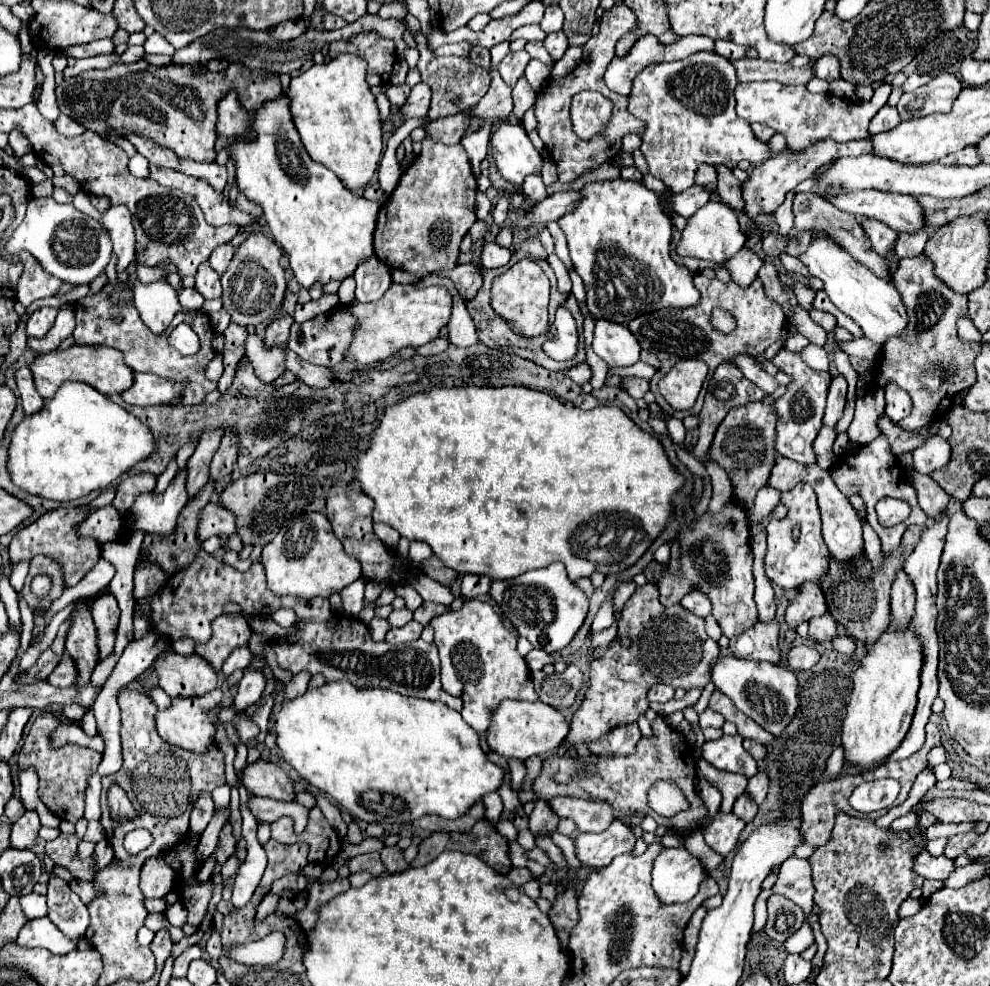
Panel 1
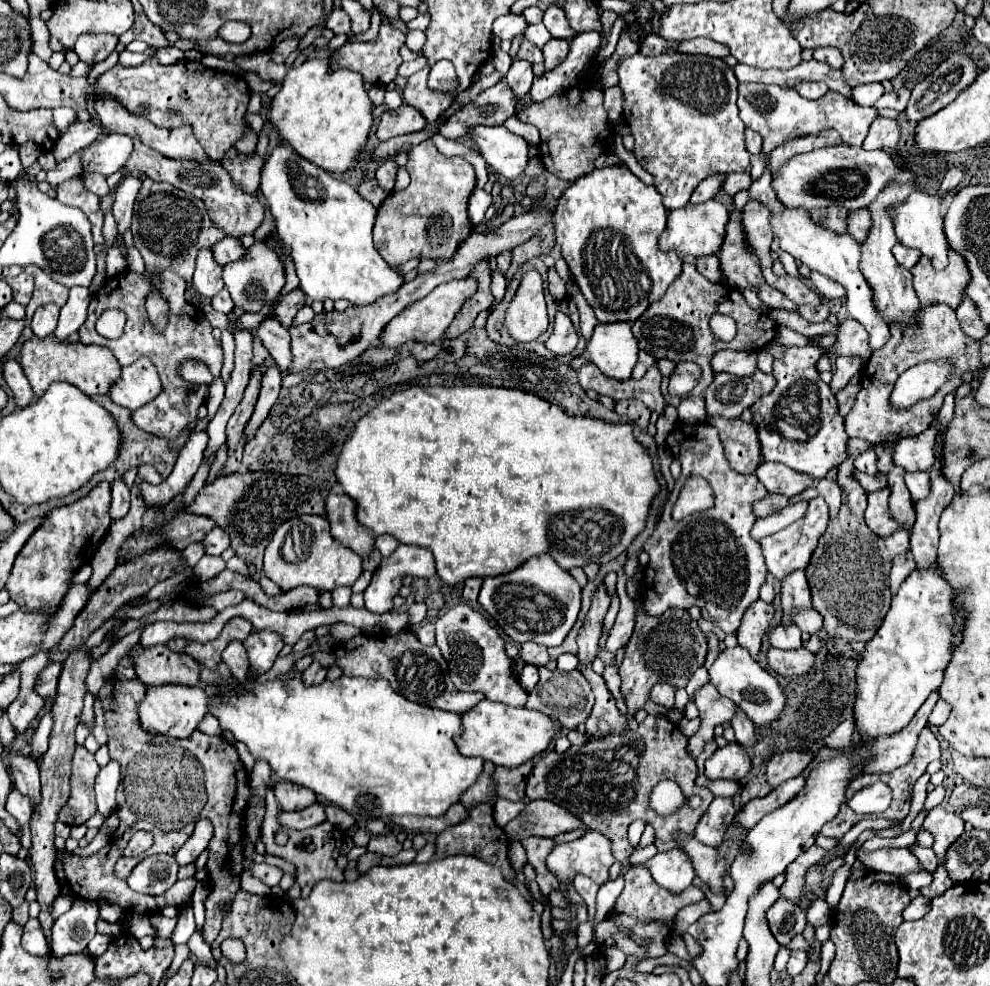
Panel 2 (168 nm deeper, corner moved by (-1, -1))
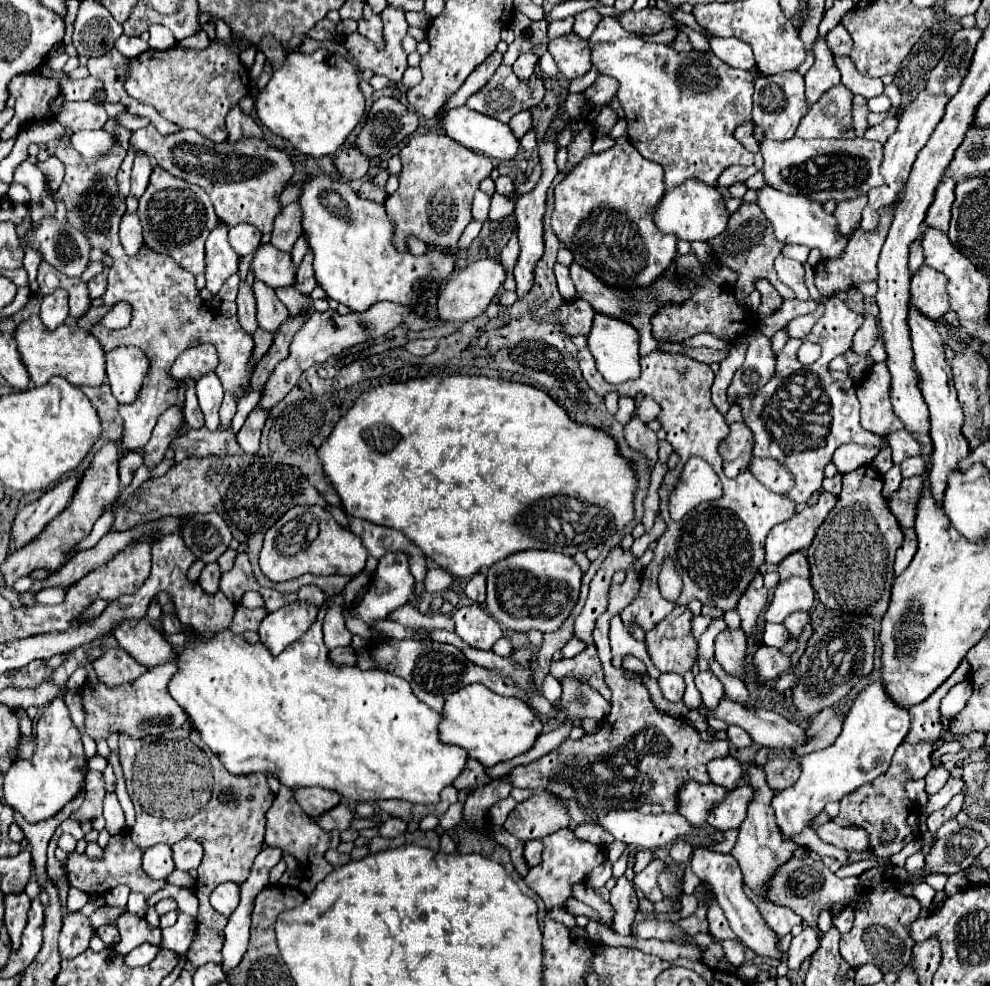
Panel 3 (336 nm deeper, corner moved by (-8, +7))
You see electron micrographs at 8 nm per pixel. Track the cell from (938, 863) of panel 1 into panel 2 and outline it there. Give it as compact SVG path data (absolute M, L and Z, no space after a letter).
M897 848L897 850L875 850L875 852L861 852L857 850L855 854L869 870L879 870L879 872L887 872L887 874L897 874L897 876L905 876L909 872L927 872L925 868L921 868L919 860L915 858L915 854L909 848Z

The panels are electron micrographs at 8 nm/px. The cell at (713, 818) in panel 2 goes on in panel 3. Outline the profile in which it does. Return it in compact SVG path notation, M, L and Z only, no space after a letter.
M686 780L678 788L678 814L682 814L692 826L706 824L706 810L714 806L714 802L722 802L728 790L714 784L700 784L696 780Z

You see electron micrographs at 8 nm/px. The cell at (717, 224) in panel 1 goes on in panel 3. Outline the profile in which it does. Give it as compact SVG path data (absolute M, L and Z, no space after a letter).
M690 178L684 184L672 190L666 190L660 202L652 208L654 224L662 232L676 234L680 240L686 240L686 242L694 242L694 240L706 242L710 238L716 238L726 228L726 218L728 218L728 212L726 212L722 194L716 188L706 186L696 178Z

